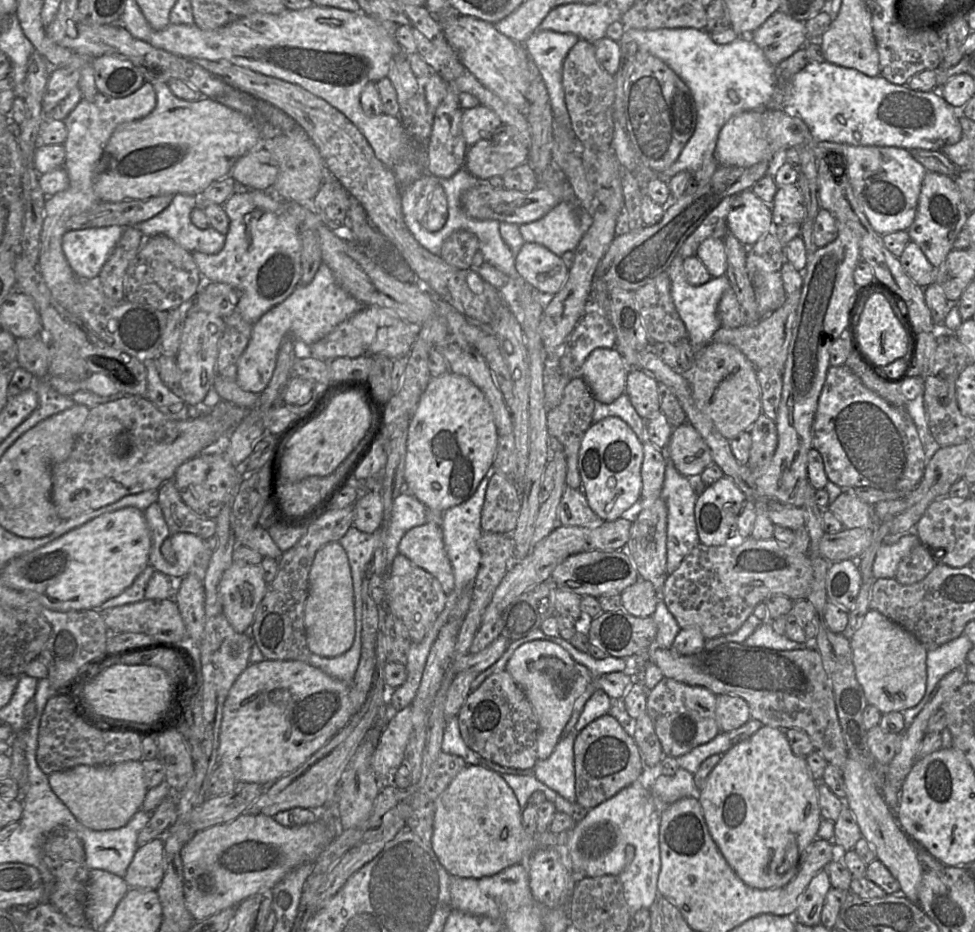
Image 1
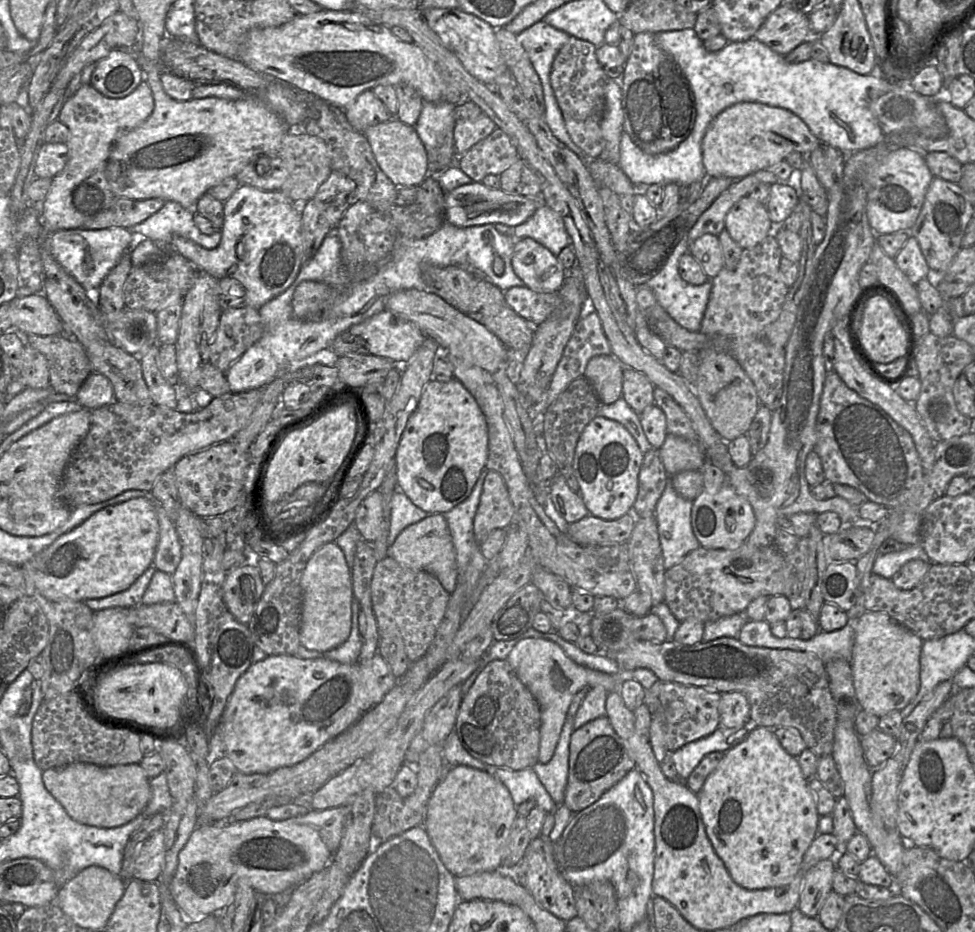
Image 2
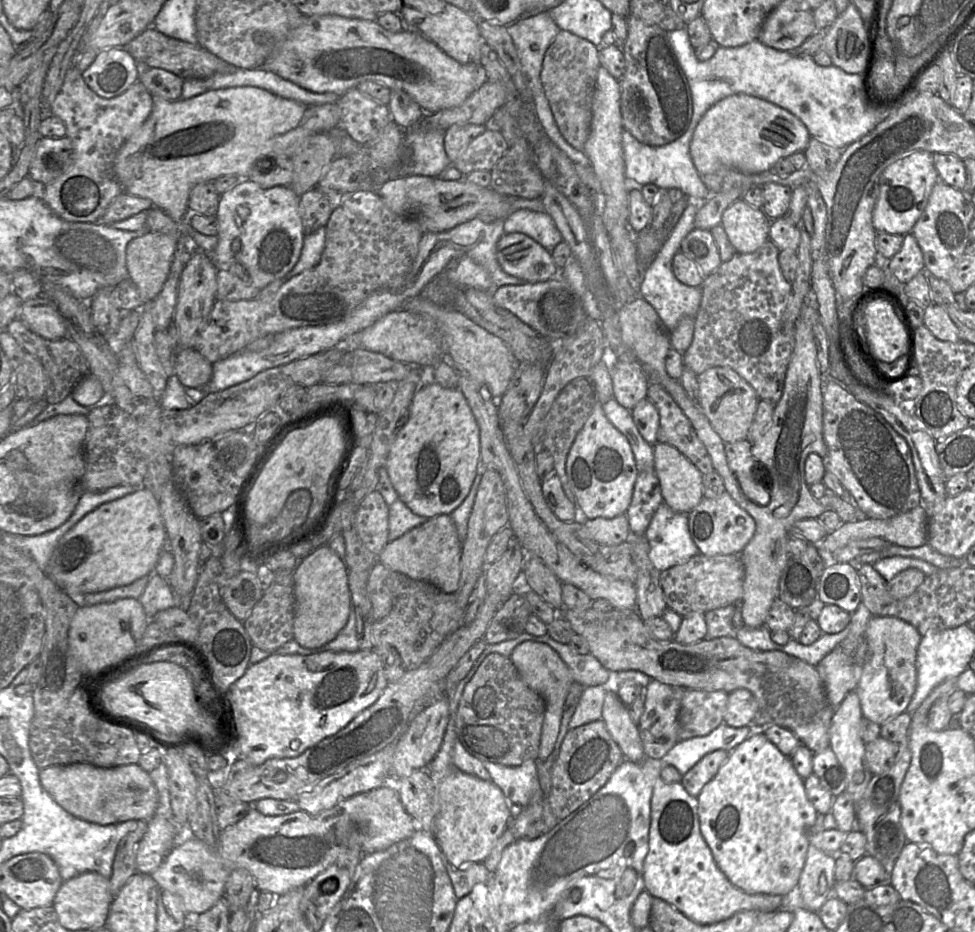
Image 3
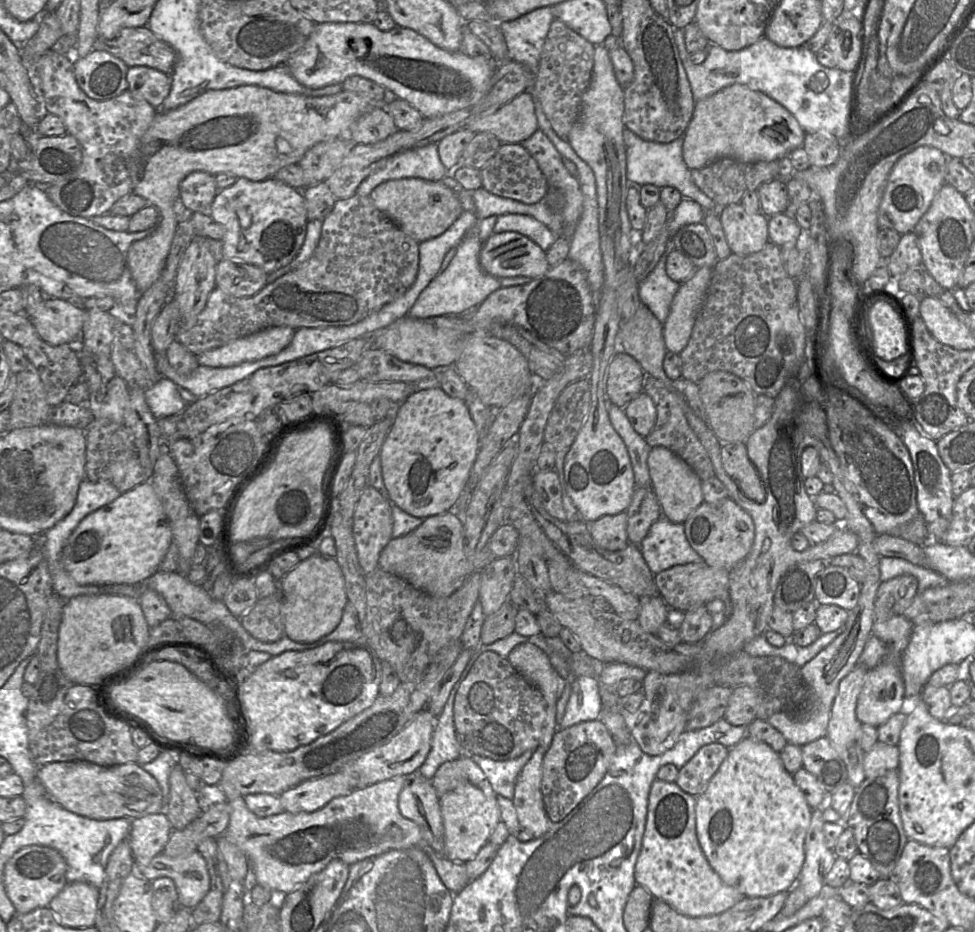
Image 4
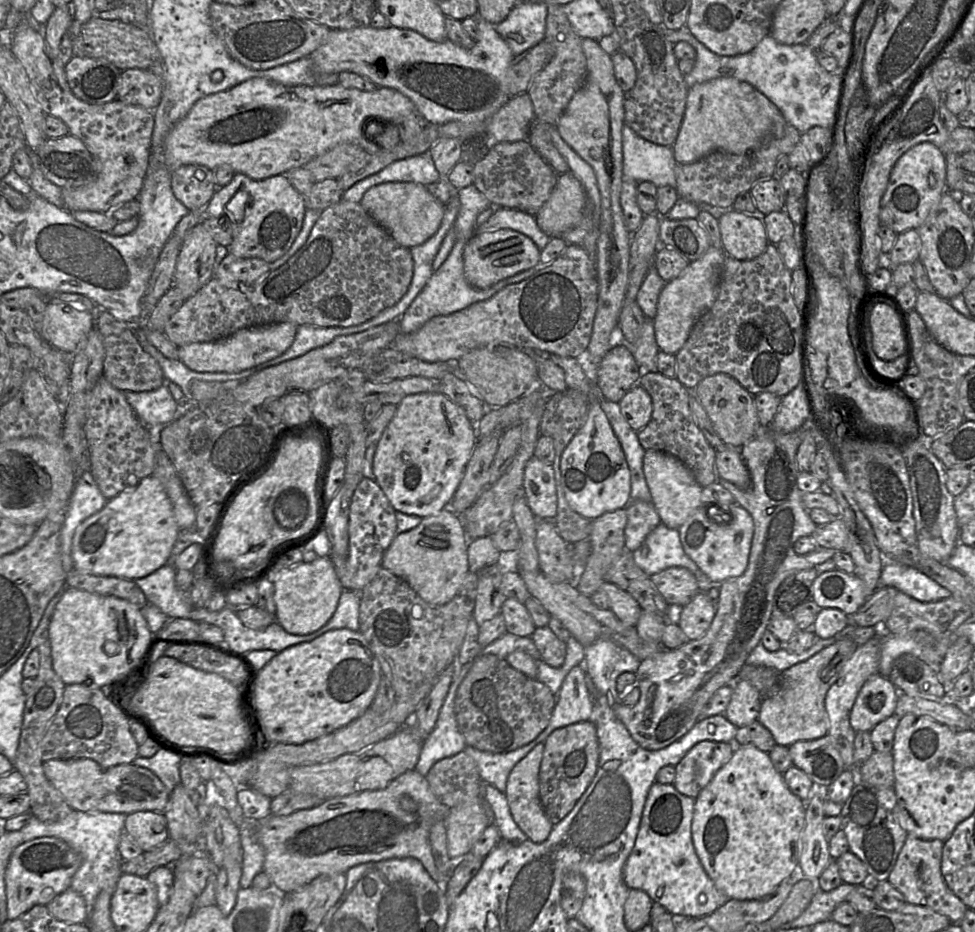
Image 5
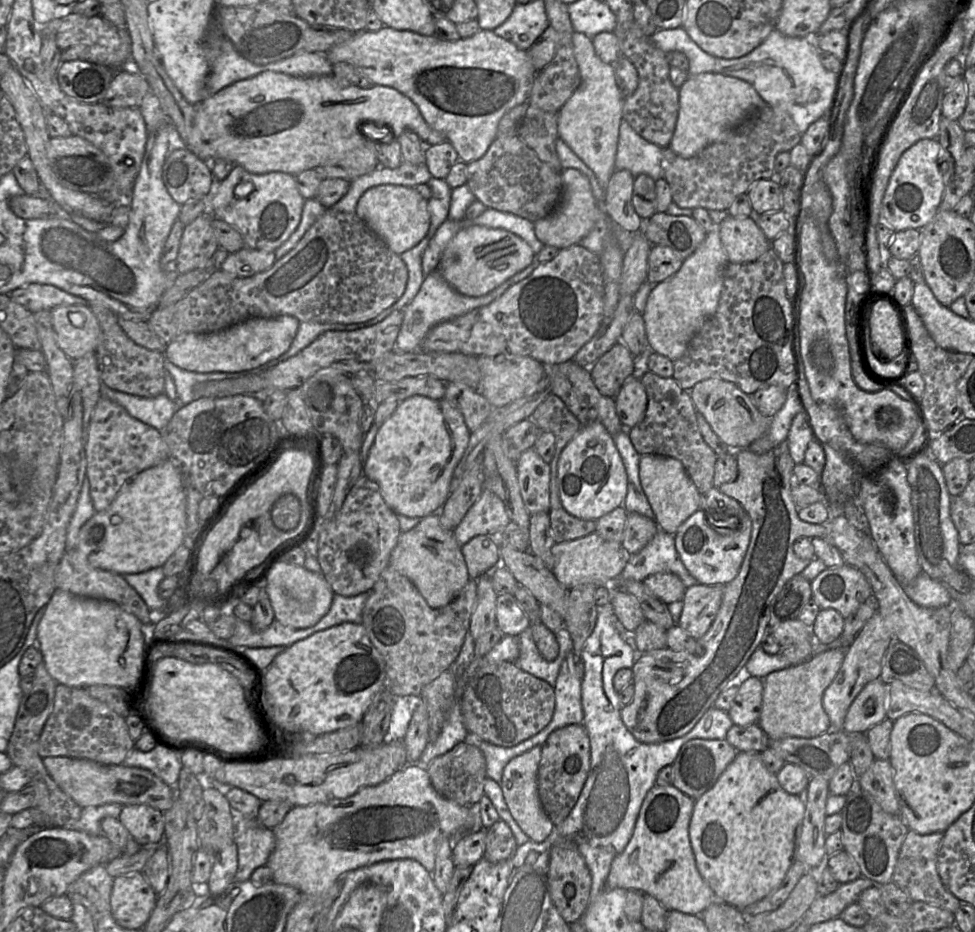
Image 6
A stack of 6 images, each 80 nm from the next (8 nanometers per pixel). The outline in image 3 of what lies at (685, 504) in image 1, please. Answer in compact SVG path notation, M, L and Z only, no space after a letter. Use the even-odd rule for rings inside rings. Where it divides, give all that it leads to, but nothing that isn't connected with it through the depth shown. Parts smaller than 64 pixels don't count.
M665 502L654 513L644 536L649 544L649 558L660 572L684 564L700 553L689 533L688 513L676 512Z

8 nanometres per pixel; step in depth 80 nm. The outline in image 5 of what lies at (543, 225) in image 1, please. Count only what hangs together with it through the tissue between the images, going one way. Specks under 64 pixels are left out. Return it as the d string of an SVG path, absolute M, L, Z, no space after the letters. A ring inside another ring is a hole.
M496 208L490 218L478 226L477 233L497 230L513 230L519 232L529 237L541 251L551 239L539 228L535 215L514 209Z

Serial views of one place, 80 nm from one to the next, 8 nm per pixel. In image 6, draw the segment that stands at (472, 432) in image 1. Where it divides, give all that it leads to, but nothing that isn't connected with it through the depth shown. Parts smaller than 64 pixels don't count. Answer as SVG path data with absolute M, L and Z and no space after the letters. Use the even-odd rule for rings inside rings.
M413 395L401 401L393 414L379 426L362 473L379 485L384 501L397 515L422 519L439 512L446 502L454 469L467 448L470 435L461 411L446 398Z

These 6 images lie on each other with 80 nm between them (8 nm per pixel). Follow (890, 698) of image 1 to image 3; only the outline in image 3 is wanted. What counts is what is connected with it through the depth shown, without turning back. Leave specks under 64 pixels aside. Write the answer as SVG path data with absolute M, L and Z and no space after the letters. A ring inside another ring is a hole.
M872 616L864 639L868 646L867 660L862 668L856 692L859 697L862 716L882 725L890 718L905 712L916 686L916 657L922 636L911 624L892 616Z

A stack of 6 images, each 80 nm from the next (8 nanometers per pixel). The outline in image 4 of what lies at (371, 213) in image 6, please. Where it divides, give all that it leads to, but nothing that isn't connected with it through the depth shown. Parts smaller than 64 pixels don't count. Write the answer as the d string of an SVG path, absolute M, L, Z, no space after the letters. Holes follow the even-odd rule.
M420 178L387 180L377 185L368 197L378 210L417 242L423 242L442 234L463 211L454 191L441 180L429 181Z

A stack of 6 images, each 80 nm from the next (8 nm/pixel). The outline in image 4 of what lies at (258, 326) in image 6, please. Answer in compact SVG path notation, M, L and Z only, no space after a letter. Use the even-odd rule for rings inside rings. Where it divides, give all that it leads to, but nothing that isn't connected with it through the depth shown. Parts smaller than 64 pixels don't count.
M276 326L236 339L224 346L196 355L200 366L231 367L275 355L292 341L295 329Z

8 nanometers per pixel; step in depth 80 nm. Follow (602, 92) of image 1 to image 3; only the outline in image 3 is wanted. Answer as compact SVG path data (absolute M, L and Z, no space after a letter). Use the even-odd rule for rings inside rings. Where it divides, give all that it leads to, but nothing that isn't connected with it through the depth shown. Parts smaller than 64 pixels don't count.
M560 30L545 52L540 74L545 97L560 133L579 151L583 151L591 127L592 100L601 66L598 50L590 41Z

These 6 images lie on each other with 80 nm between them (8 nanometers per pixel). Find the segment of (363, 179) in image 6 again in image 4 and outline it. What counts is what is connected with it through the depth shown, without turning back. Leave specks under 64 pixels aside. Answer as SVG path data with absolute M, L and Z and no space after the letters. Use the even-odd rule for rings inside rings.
M437 143L412 148L392 156L384 166L369 174L357 187L355 194L368 196L379 184L392 179L420 178L440 181L446 174Z

